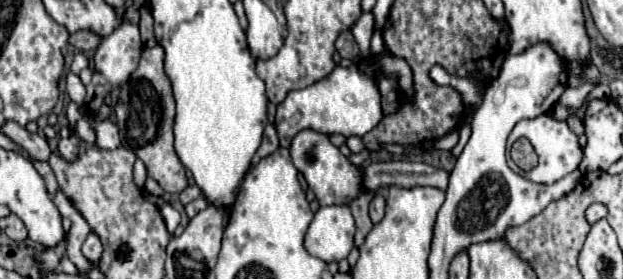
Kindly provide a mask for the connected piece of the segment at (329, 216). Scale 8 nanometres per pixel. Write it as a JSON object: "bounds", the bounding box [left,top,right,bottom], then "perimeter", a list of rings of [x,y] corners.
{"bounds":[305,205,355,263],"perimeter":[[[347,205],[321,207],[305,235],[305,247],[325,263],[341,261],[353,249],[355,221]]]}

